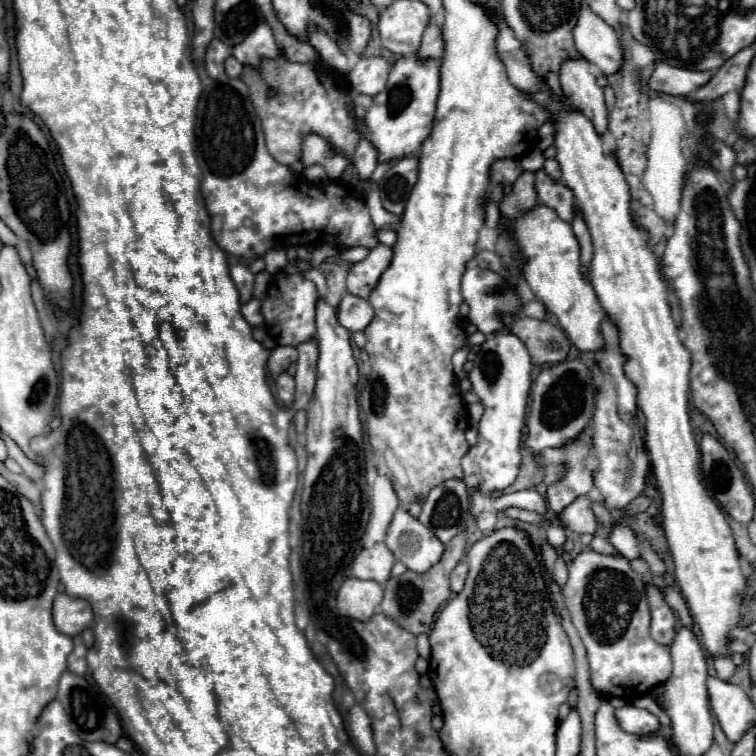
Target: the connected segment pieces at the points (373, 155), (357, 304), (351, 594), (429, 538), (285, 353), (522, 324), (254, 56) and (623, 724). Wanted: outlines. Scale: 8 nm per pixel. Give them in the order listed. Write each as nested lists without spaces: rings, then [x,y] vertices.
[[[362,136],[360,144],[356,148],[356,154],[352,158],[352,166],[356,168],[358,178],[360,180],[368,180],[372,176],[376,164],[378,164],[378,152],[376,152],[376,148]]]
[[[344,294],[344,298],[338,304],[338,320],[346,330],[350,332],[364,330],[372,318],[374,310],[368,300],[356,298],[354,294]]]
[[[346,578],[338,590],[338,610],[348,618],[366,622],[380,606],[382,596],[382,584],[372,580]]]
[[[400,506],[396,510],[392,528],[386,534],[384,544],[412,572],[430,570],[434,564],[440,562],[444,552],[444,544],[432,534],[432,530],[428,530],[418,520],[414,520],[408,514],[406,506]]]
[[[276,346],[268,358],[268,370],[272,374],[272,380],[276,380],[292,362],[296,362],[298,350],[290,346]]]
[[[518,316],[512,322],[510,332],[526,344],[534,366],[558,364],[564,362],[568,356],[570,342],[566,338],[566,332],[558,324],[528,316]]]
[[[260,22],[246,38],[244,42],[234,46],[234,58],[240,60],[242,64],[260,64],[262,58],[276,58],[280,56],[280,50],[274,42],[272,30],[266,22]]]
[[[622,706],[616,710],[616,718],[622,730],[636,734],[636,736],[650,736],[654,732],[658,732],[660,722],[654,714],[650,714],[648,710],[636,708],[636,706]]]

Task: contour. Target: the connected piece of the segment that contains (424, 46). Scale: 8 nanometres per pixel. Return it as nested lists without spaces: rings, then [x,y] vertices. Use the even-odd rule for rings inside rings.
[[[428,26],[422,36],[418,58],[440,60],[442,52],[444,52],[444,42],[442,42],[442,34],[440,34],[440,26]]]

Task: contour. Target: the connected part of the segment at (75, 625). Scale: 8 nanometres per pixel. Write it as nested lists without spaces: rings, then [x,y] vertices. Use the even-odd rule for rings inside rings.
[[[58,594],[54,602],[54,624],[66,636],[78,636],[92,626],[92,608],[82,598]]]

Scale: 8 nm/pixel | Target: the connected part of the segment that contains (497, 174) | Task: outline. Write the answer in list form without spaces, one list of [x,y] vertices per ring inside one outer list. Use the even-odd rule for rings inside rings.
[[[506,158],[506,160],[498,160],[492,166],[492,182],[494,184],[512,184],[518,176],[522,174],[522,164],[518,158]]]

